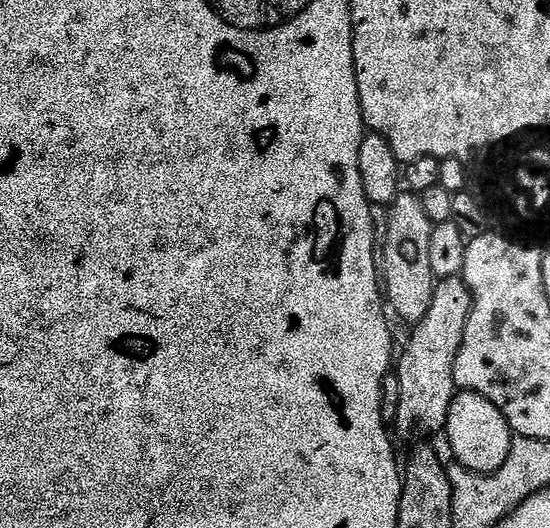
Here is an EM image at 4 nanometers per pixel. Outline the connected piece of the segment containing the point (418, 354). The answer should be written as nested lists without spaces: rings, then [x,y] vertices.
[[[463,277],[439,279],[430,300],[430,312],[411,327],[412,335],[404,346],[404,355],[394,373],[398,380],[398,412],[395,429],[404,434],[432,436],[435,430],[443,431],[448,424],[452,398],[458,393],[454,384],[454,364],[462,348],[462,336],[466,332],[466,320],[470,320],[472,293]]]

